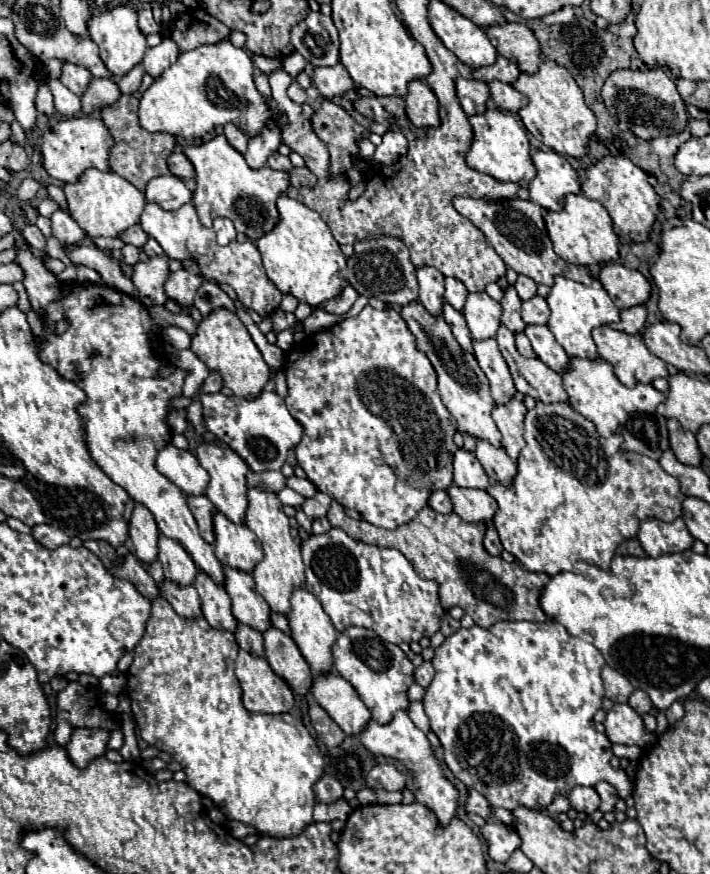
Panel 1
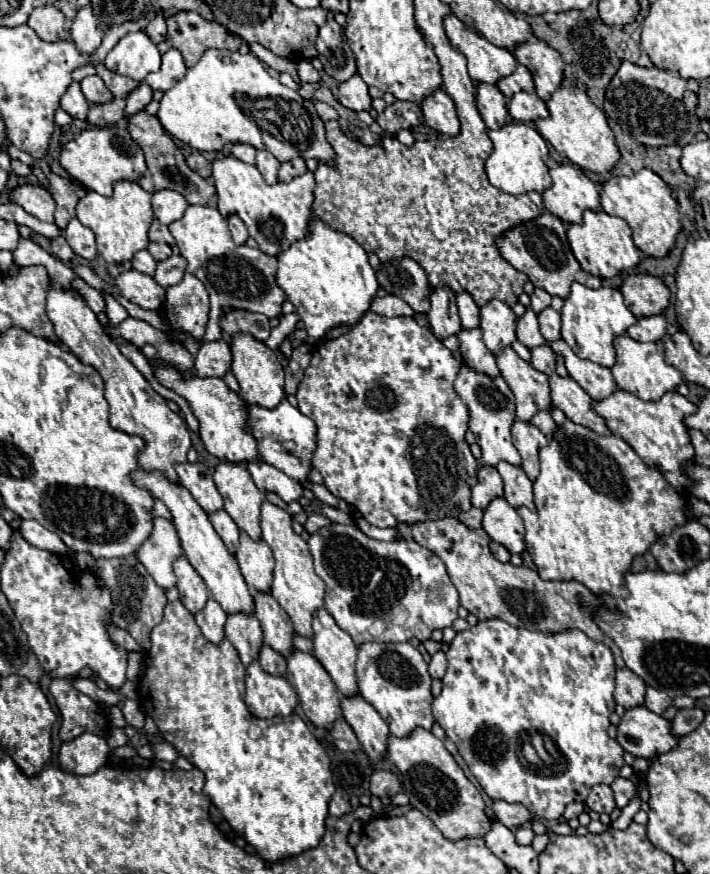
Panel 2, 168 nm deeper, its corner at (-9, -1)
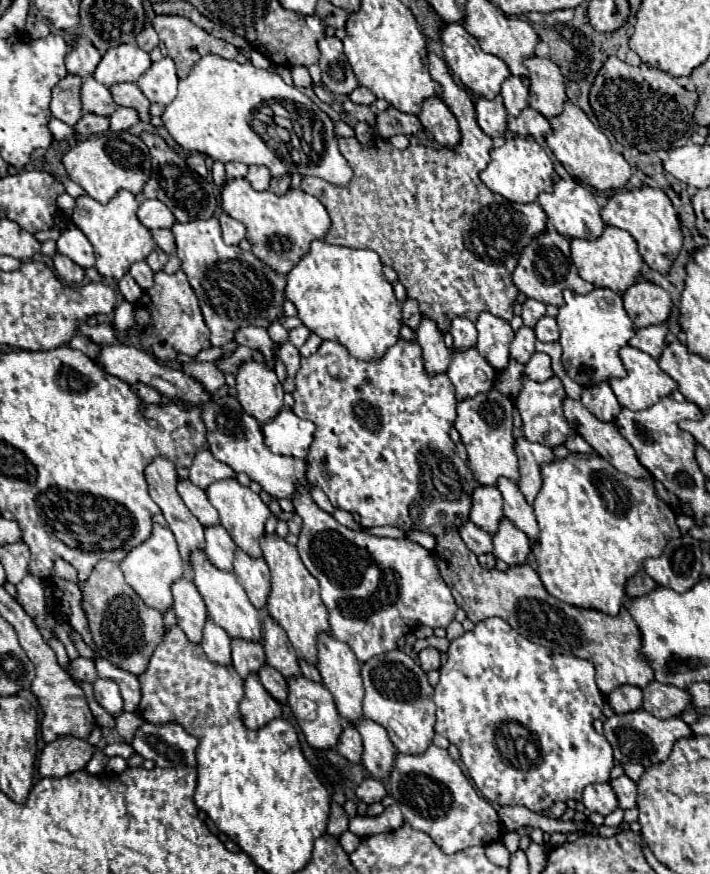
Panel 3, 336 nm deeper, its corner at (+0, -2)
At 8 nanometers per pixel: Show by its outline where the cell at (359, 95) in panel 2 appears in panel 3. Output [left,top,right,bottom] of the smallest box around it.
[344,98,376,130]

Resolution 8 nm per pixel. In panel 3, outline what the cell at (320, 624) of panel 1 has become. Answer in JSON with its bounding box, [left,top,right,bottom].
[318,634,364,726]

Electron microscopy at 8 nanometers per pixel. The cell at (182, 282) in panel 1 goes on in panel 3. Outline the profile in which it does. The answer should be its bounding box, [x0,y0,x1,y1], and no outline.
[134,270,212,362]

